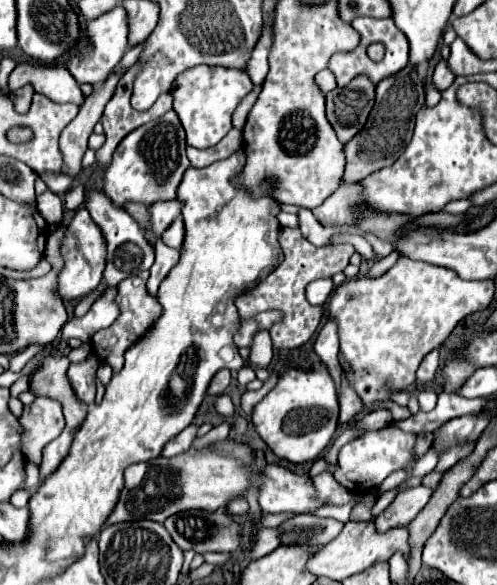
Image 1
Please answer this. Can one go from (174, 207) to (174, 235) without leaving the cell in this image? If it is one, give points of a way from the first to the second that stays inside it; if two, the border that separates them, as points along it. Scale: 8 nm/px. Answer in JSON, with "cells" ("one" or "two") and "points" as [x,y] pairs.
{"cells":"two","points":[[160,237],[181,216]]}

